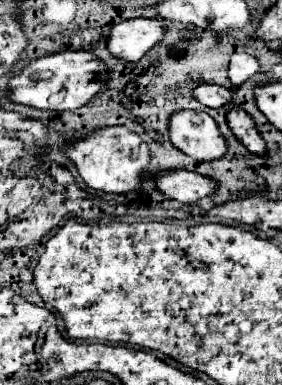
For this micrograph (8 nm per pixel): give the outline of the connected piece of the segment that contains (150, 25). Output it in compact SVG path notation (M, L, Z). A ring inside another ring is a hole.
M131 18L117 24L109 38L109 52L121 60L137 62L165 36L165 26L161 18Z

